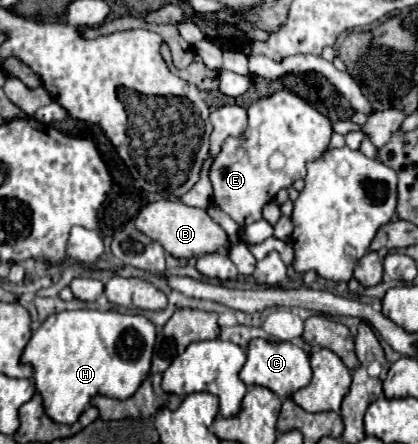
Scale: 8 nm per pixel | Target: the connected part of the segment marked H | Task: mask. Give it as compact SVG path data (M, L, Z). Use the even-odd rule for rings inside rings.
M78 309L62 311L48 317L42 327L28 341L22 361L34 367L34 383L44 399L46 415L56 423L76 423L94 395L106 395L112 399L132 397L140 383L150 373L152 351L156 343L156 325L144 315L122 315L118 311Z

